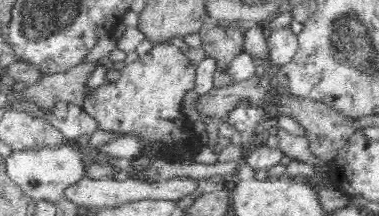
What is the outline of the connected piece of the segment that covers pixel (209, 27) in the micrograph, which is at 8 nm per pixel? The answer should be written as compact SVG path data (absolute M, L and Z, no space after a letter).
M209 20L202 24L199 34L205 56L215 59L219 72L228 71L233 58L244 52L246 32L241 32L237 28L222 27Z

